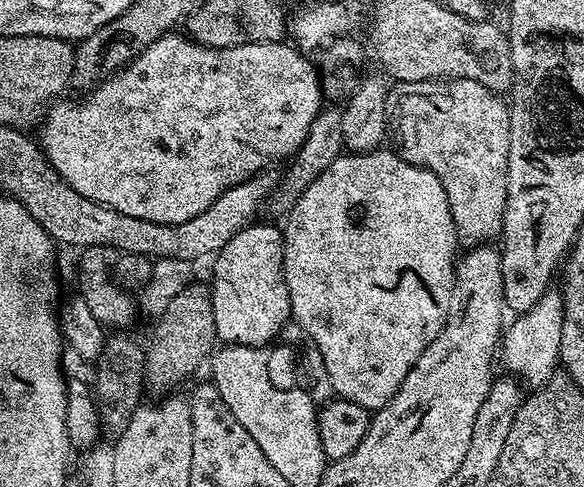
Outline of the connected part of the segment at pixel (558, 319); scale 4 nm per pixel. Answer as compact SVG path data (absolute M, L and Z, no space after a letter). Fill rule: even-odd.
M549 289L529 311L517 314L507 324L498 348L499 358L504 358L503 369L515 376L521 384L539 389L552 378L560 363L562 325L564 324L564 297L559 290ZM556 367L556 368L555 368ZM529 383L529 385L528 385Z

